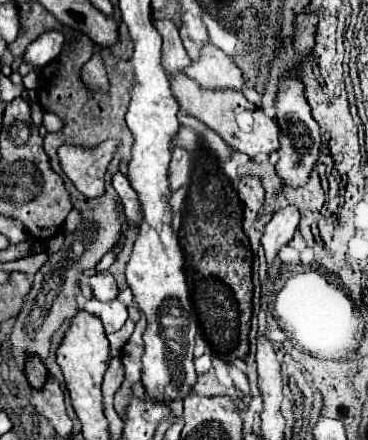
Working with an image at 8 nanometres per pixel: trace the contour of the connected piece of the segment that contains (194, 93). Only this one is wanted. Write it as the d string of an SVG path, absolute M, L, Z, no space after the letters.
M171 75L169 83L181 111L201 119L207 127L219 133L229 147L247 153L249 157L265 157L279 147L279 127L275 127L277 123L265 117L257 105L249 103L241 91L201 89L199 83L187 75Z

